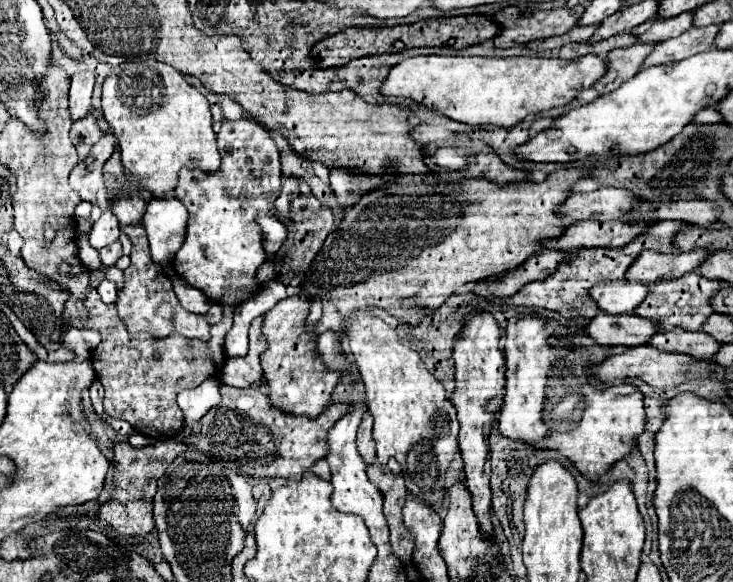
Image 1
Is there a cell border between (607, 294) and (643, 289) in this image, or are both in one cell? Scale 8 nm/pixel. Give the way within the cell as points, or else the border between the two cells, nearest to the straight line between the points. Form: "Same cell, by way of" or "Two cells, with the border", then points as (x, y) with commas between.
Same cell, by way of (625, 296)

